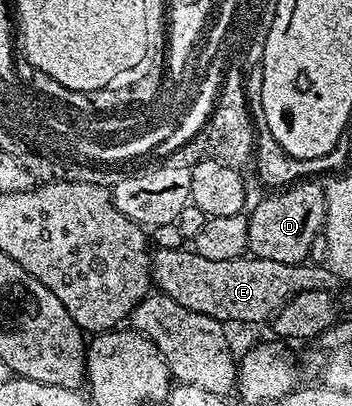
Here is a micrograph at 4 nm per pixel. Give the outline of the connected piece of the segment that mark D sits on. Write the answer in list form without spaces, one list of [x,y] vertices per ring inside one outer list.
[[[301,181],[287,189],[268,193],[260,204],[248,215],[248,251],[255,258],[266,261],[282,261],[283,263],[303,263],[309,257],[316,238],[321,238],[326,217],[326,197],[324,196],[325,184],[320,181]]]

